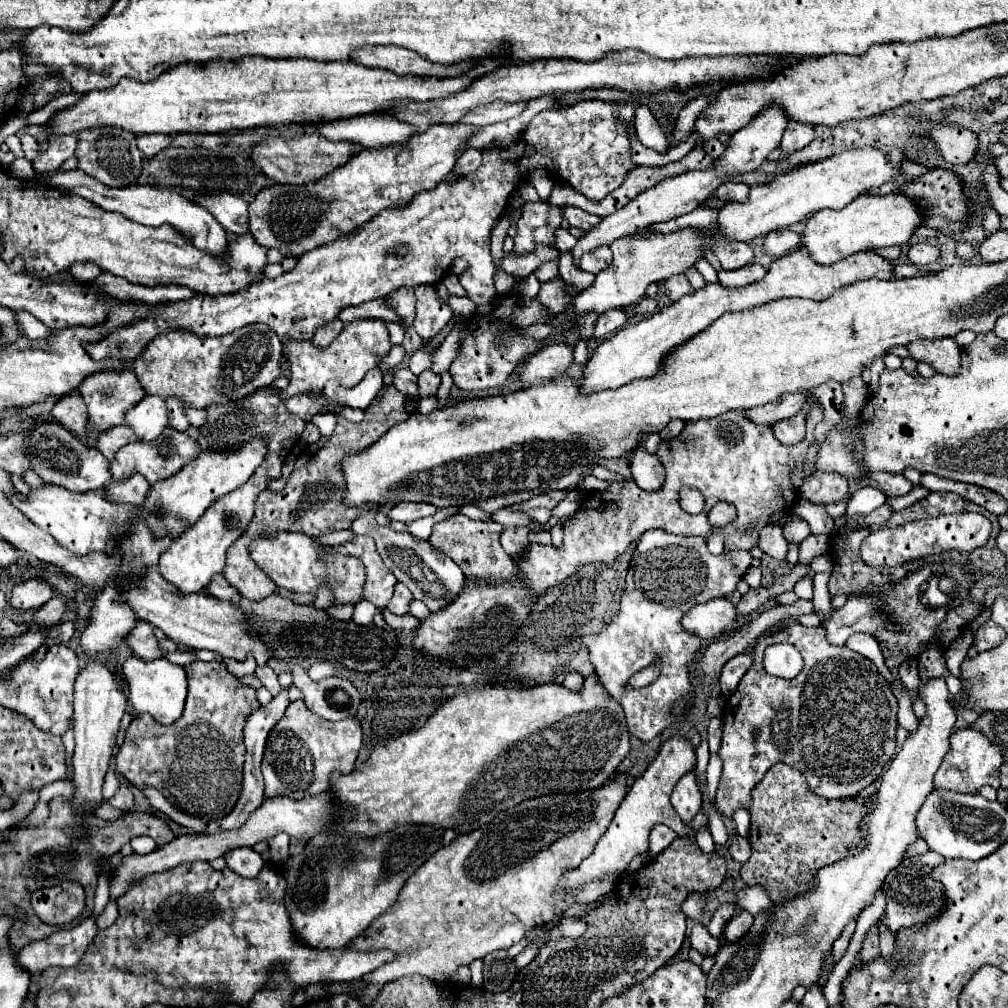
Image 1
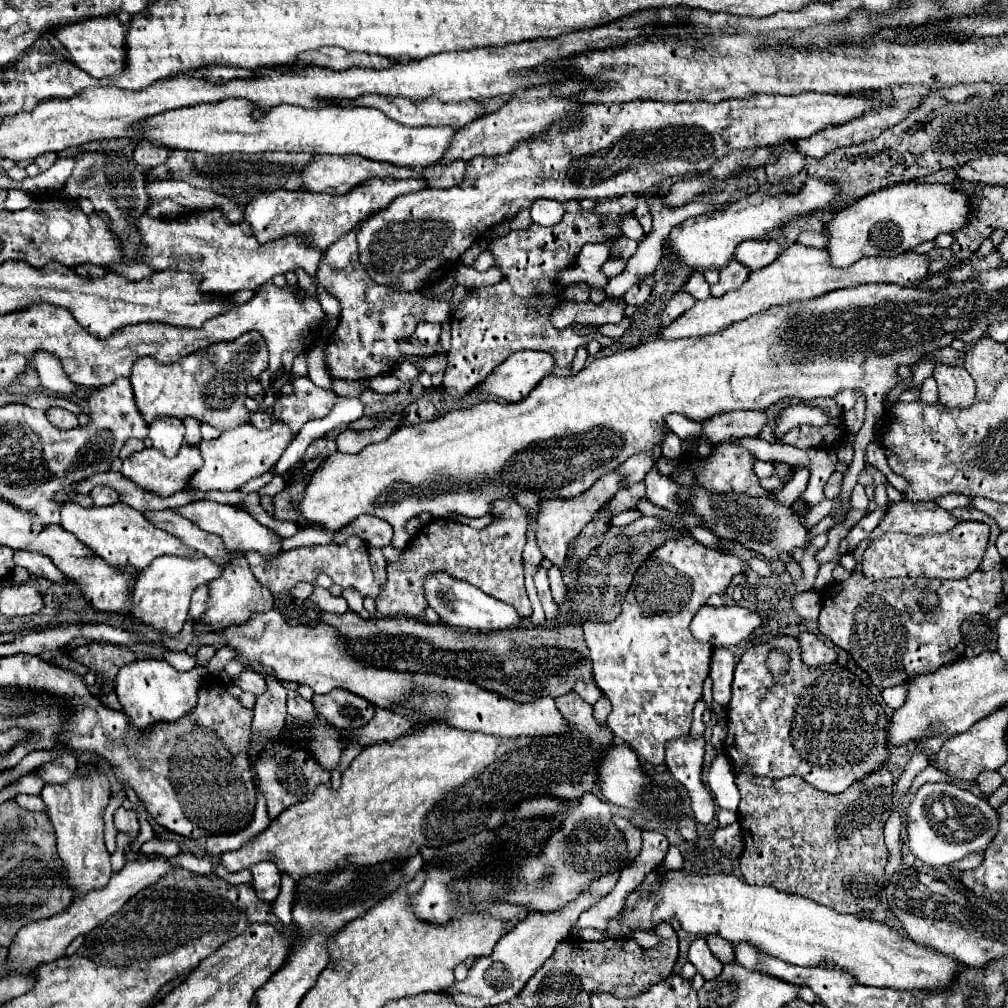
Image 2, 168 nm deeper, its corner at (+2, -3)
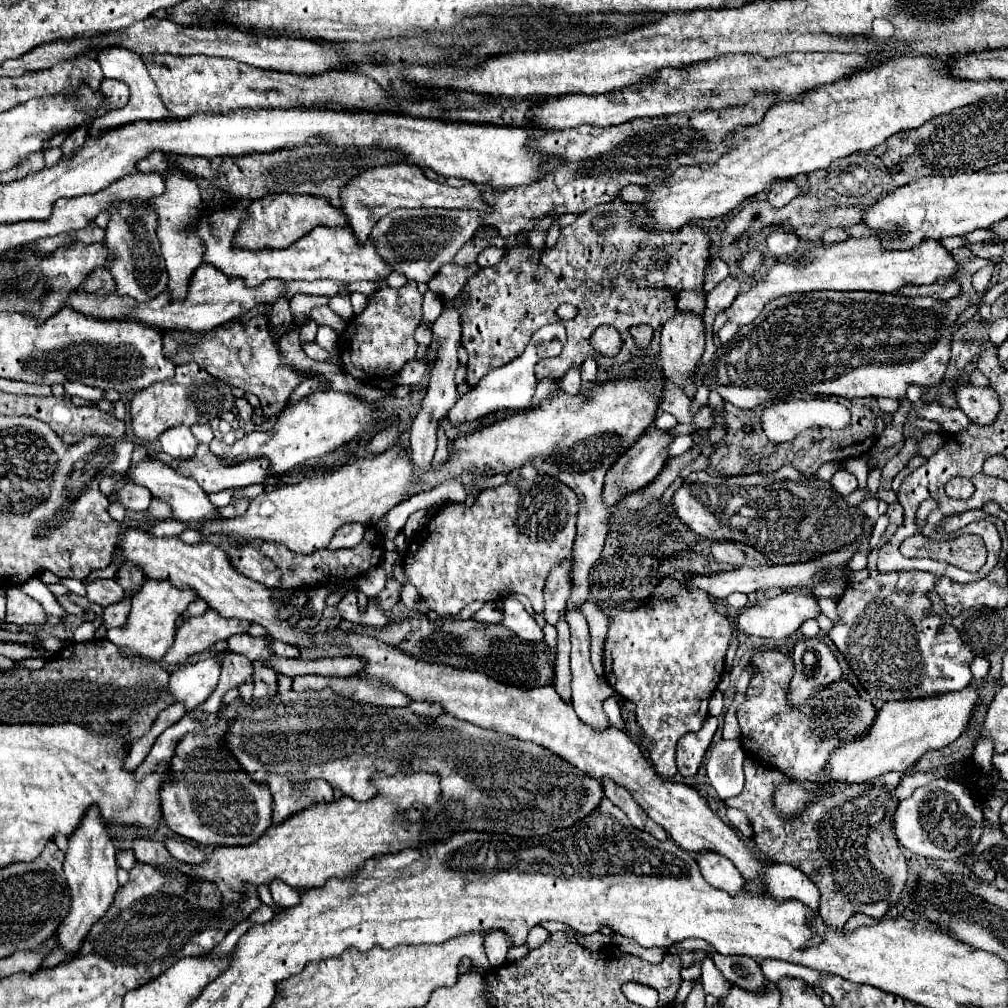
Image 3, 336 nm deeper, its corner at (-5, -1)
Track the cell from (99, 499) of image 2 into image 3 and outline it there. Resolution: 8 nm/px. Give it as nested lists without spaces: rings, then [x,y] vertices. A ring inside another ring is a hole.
[[[125,483],[117,493],[109,497],[111,503],[119,503],[131,511],[145,511],[151,501],[151,491],[147,487],[135,487],[135,483]]]

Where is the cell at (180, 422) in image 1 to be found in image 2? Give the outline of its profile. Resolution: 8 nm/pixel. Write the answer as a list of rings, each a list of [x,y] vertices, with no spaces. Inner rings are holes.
[[[192,417],[184,419],[184,427],[186,427],[186,443],[188,445],[198,445],[202,441],[200,437],[200,423],[198,421],[192,421]]]

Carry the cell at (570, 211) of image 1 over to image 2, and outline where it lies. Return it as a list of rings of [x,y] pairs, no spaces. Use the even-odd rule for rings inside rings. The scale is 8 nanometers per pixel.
[[[808,179],[800,189],[800,193],[796,195],[780,193],[772,197],[770,193],[752,193],[742,197],[738,203],[726,207],[724,211],[712,211],[708,215],[686,219],[678,227],[674,227],[672,233],[668,235],[668,247],[682,263],[686,263],[694,271],[706,271],[712,267],[722,269],[724,265],[728,265],[728,261],[734,255],[734,249],[742,241],[764,239],[766,233],[774,229],[782,219],[812,213],[812,209],[828,205],[828,201],[836,197],[836,193],[838,193],[838,185],[832,185],[830,181],[818,181],[818,179]]]

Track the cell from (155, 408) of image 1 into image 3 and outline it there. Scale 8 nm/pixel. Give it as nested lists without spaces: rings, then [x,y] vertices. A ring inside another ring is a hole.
[[[171,427],[171,431],[165,431],[161,437],[159,437],[159,443],[161,443],[161,449],[175,457],[175,459],[185,459],[185,457],[191,457],[195,453],[195,447],[199,445],[197,439],[193,437],[191,429],[189,427]]]

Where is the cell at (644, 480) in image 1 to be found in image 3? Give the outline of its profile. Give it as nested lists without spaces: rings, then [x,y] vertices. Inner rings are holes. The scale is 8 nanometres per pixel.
[[[781,467],[779,471],[775,473],[761,473],[761,475],[735,475],[735,477],[711,477],[707,475],[705,471],[699,471],[699,473],[691,473],[689,477],[683,479],[683,485],[675,491],[673,499],[671,499],[673,507],[675,507],[675,513],[679,515],[679,519],[691,527],[695,533],[707,537],[707,539],[715,539],[715,541],[741,541],[745,545],[751,545],[755,547],[757,551],[761,551],[773,565],[791,565],[791,563],[805,563],[805,561],[811,561],[811,559],[817,559],[819,555],[825,555],[825,553],[831,553],[831,551],[837,551],[849,543],[853,543],[861,533],[863,533],[863,521],[865,521],[865,515],[857,509],[857,507],[849,507],[843,497],[839,493],[833,491],[833,487],[825,481],[817,481],[815,477],[803,477],[799,475],[799,471],[795,467]]]

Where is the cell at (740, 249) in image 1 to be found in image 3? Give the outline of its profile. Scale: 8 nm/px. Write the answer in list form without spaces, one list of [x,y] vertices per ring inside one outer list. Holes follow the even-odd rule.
[[[773,231],[767,237],[767,251],[775,257],[783,257],[783,255],[791,255],[799,245],[799,237],[793,233],[785,233],[785,231]]]

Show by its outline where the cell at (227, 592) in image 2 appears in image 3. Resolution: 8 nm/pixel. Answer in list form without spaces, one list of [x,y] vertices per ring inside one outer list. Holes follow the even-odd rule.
[[[207,609],[205,615],[187,619],[175,635],[175,643],[165,653],[167,665],[181,665],[193,653],[201,653],[209,649],[217,641],[225,641],[235,633],[247,633],[251,625],[247,621],[223,619],[217,611]]]

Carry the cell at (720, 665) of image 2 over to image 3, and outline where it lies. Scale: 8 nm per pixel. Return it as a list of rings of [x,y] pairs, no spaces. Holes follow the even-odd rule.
[[[715,691],[715,695],[711,695],[709,699],[709,715],[719,717],[723,713],[723,707],[725,707],[725,693]]]

